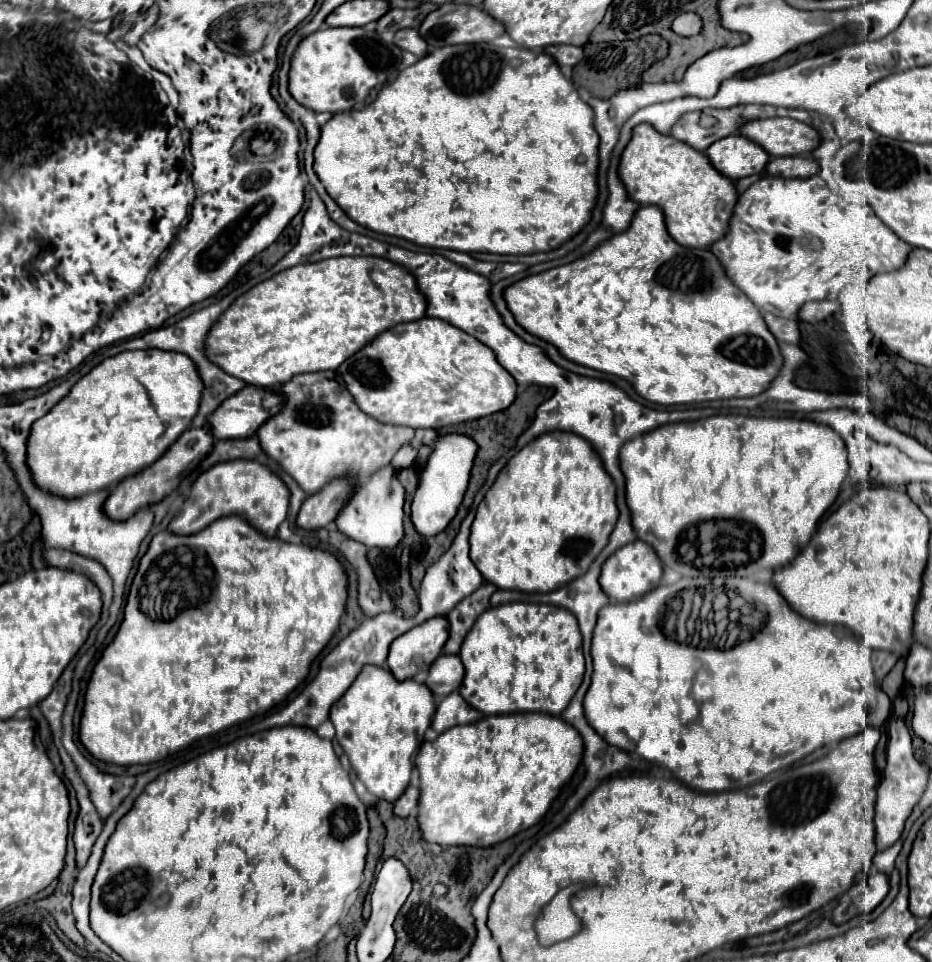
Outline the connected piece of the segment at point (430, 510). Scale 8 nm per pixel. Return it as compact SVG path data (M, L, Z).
M417 429L415 437L409 445L403 445L395 457L393 457L393 467L409 467L413 459L417 457L417 447L419 445L433 447L433 452L426 463L426 467L420 473L420 481L413 497L411 505L411 521L417 529L419 535L423 537L433 537L441 533L449 521L455 517L457 507L463 501L467 483L469 483L469 471L473 467L473 459L477 453L477 445L473 439L465 435L445 435L440 436L433 429Z

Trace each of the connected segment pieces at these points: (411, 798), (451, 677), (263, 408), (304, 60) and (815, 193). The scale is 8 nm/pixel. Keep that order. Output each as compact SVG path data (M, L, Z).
M413 775L413 779L411 779L409 787L405 789L405 793L393 803L393 813L397 817L407 817L407 815L415 813L417 801L419 801L419 781L417 781L417 775Z
M441 655L433 661L425 685L431 689L433 695L445 697L459 689L463 681L463 665L457 655Z
M245 387L227 397L213 415L207 417L207 427L213 439L251 437L257 425L265 423L281 409L281 397L269 389Z
M323 27L303 37L303 41L297 45L289 69L289 93L297 103L313 111L329 111L329 113L347 111L357 103L363 103L375 85L385 83L389 75L397 73L399 63L401 63L401 49L395 47L393 43L381 41L375 35L375 31L369 33L363 27Z
M833 157L823 159L819 163L820 171L807 179L783 179L771 175L757 179L743 195L739 195L727 233L711 245L711 251L733 285L761 311L795 319L797 309L807 301L835 299L847 283L867 281L877 273L899 269L905 263L907 253L913 249L891 233L891 229L877 219L868 204L861 203L861 185L857 181L851 181L851 193L857 193L853 203L833 195L825 187L825 181L831 177L831 161Z

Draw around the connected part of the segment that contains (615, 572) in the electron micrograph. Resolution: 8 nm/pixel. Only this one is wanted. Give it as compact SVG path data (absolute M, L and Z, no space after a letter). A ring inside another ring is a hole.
M633 541L623 545L621 549L617 549L603 565L601 569L601 577L599 577L599 585L601 589L609 595L609 599L625 603L625 601L633 601L645 593L649 593L649 589L655 589L659 585L659 579L663 575L663 567L659 557L655 555L655 551L643 543L643 541Z

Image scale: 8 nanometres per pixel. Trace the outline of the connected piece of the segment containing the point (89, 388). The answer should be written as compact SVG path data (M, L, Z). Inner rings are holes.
M147 349L123 351L105 359L81 377L45 417L33 423L29 441L25 443L33 481L37 481L45 493L57 493L57 497L81 497L85 493L111 489L121 479L149 467L187 429L197 413L201 389L201 377L193 361L181 353Z

